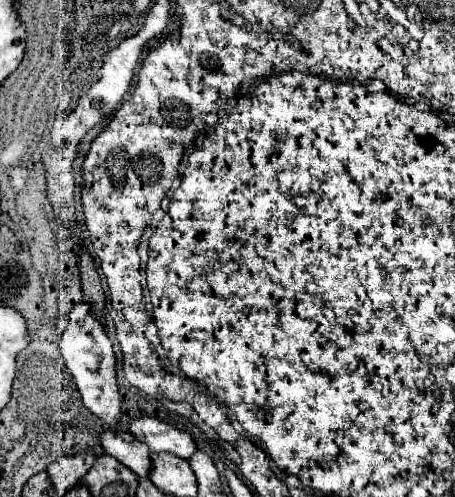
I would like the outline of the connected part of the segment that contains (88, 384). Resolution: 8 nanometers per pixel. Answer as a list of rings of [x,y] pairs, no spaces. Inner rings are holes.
[[[77,303],[67,315],[67,327],[59,339],[61,355],[69,373],[75,379],[77,391],[89,411],[93,411],[107,425],[115,427],[121,417],[121,395],[115,381],[115,353],[113,345],[105,333],[105,325],[91,313],[89,303]]]

